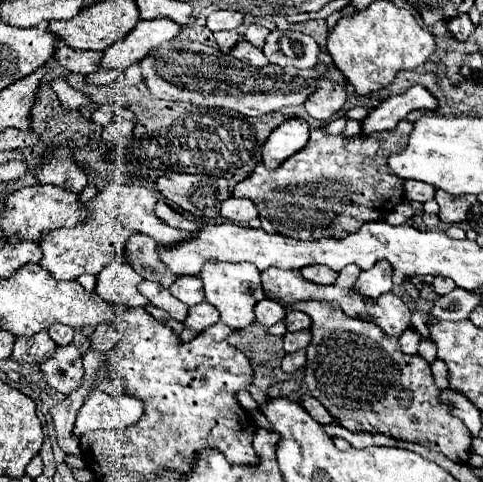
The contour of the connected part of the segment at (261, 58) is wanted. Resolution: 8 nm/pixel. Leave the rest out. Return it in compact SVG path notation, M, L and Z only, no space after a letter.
M241 40L237 42L233 48L231 48L231 56L247 62L247 64L253 64L253 66L267 66L269 60L265 58L265 54L261 52L261 48L255 48L253 44L249 44L247 40Z

